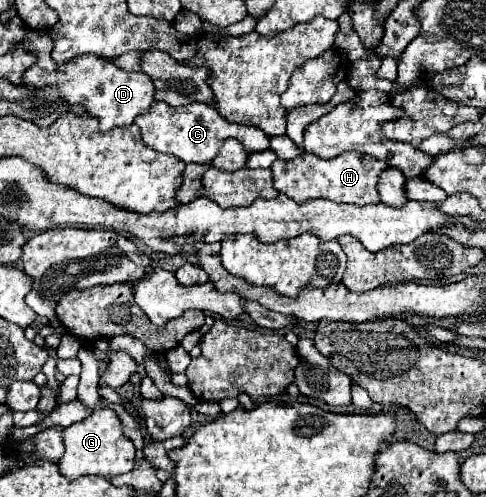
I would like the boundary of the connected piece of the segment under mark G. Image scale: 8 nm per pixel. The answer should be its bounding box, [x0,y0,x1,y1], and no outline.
[57,406,135,480]

